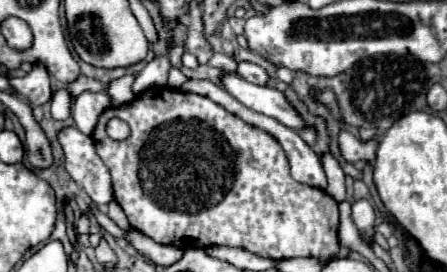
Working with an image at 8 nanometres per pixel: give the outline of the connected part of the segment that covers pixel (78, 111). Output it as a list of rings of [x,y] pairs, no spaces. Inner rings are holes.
[[[84,91],[78,97],[74,97],[72,117],[74,117],[76,127],[82,133],[90,135],[98,121],[98,113],[102,113],[102,109],[106,109],[108,105],[112,105],[112,97],[102,91]]]

